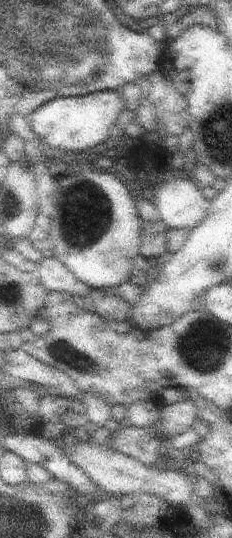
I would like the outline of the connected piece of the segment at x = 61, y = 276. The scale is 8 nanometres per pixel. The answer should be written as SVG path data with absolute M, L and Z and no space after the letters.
M55 257L43 258L37 265L36 274L47 291L79 295L88 301L91 287L79 281L62 261Z

